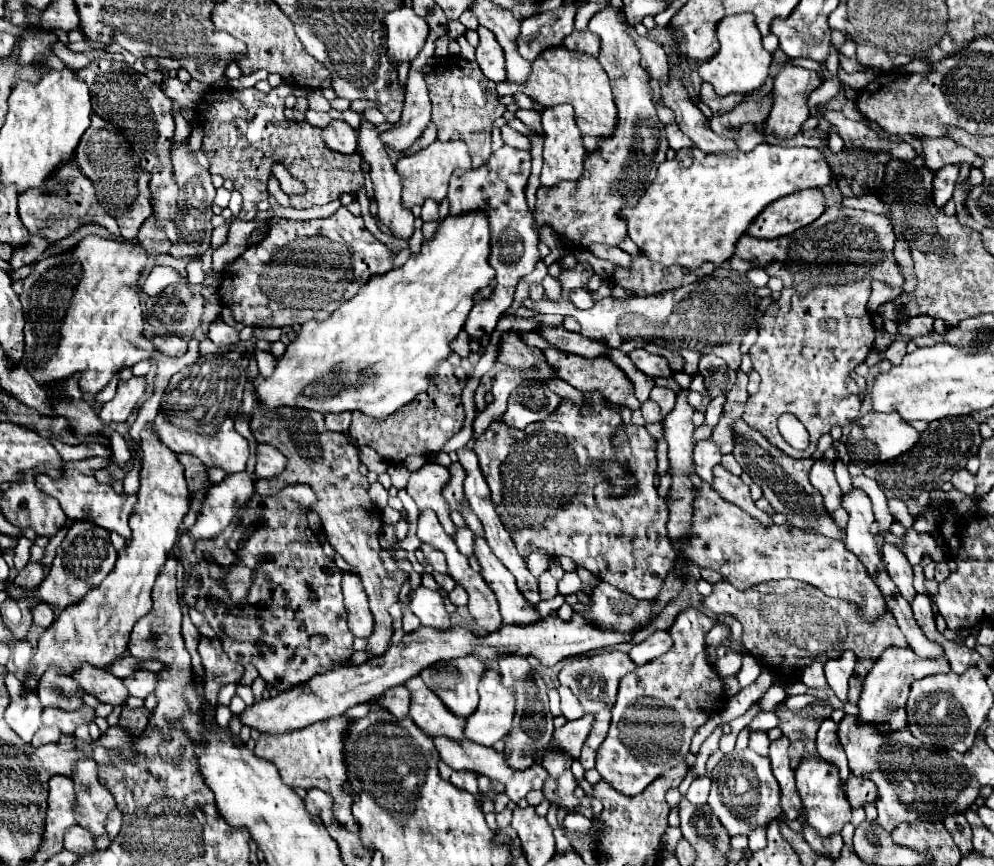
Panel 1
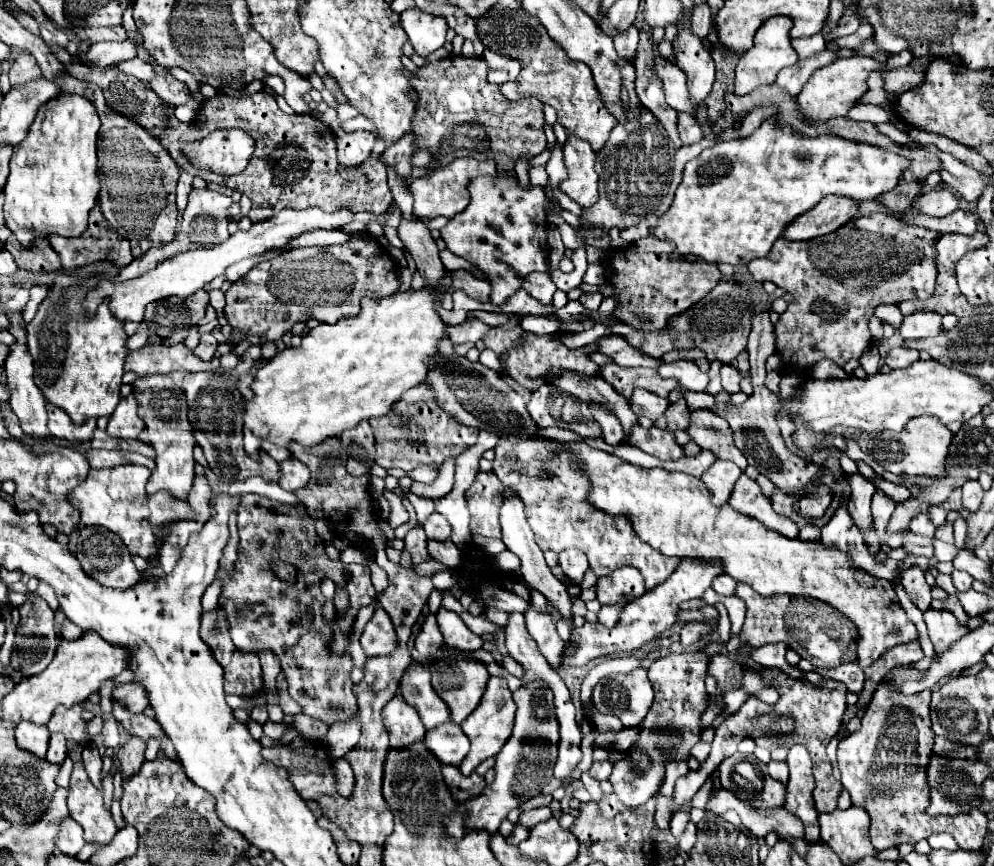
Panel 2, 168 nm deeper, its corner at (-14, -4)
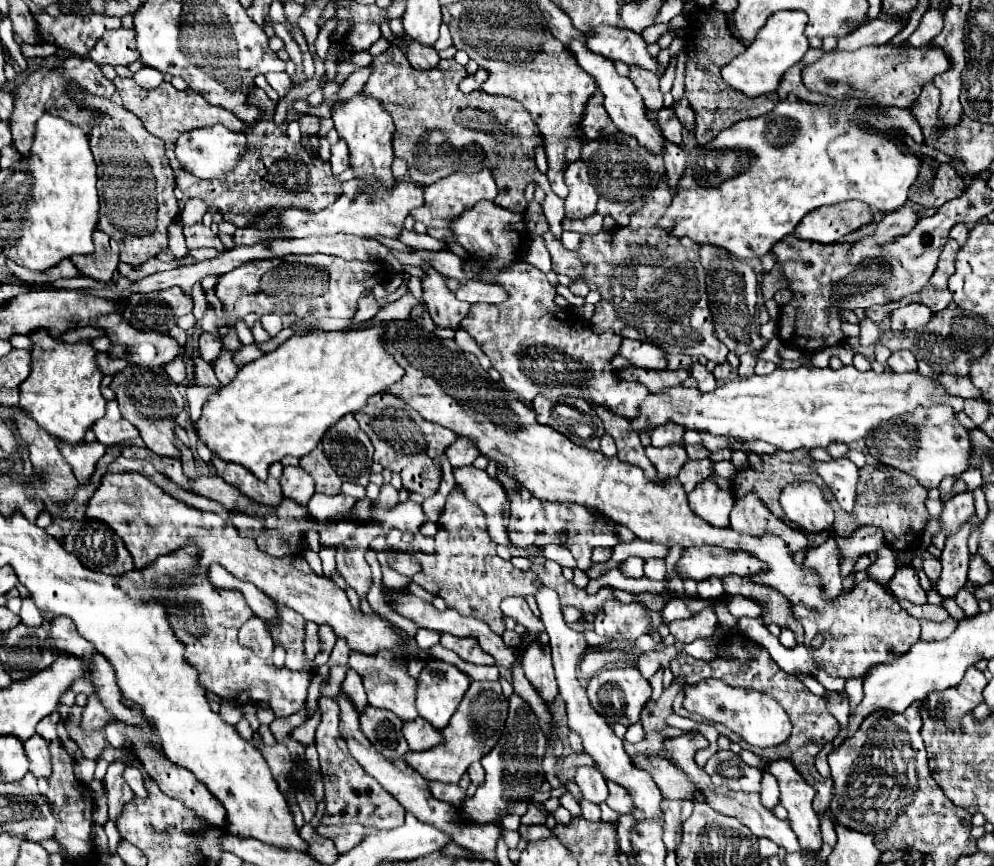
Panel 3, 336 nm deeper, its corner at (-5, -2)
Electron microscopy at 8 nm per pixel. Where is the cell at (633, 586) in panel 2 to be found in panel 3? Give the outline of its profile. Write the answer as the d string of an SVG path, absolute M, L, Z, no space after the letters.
M628 557L624 563L620 563L620 573L624 577L634 577L634 579L640 579L644 573L642 573L642 565L644 565L644 559L640 557Z

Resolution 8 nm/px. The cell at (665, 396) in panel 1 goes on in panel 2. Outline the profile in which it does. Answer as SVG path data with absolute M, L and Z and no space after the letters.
M679 399L677 403L671 403L665 417L667 417L667 431L687 429L689 427L689 409L685 405L685 399Z

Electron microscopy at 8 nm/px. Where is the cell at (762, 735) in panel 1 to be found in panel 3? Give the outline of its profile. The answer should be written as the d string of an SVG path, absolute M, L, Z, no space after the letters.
M764 771L764 775L762 775L762 793L760 793L760 797L762 797L762 805L768 807L768 809L772 809L778 803L778 781L768 771Z

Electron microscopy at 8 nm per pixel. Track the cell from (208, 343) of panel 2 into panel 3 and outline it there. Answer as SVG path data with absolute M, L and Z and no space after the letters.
M202 333L200 339L198 339L198 349L200 349L200 357L206 361L206 363L212 363L218 353L220 353L220 341L216 337L212 337L210 333Z

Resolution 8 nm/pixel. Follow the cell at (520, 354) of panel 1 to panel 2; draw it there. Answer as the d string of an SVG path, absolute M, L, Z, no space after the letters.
M563 373L559 377L551 377L551 383L565 393L571 393L573 397L581 399L581 401L591 401L591 403L599 403L605 405L611 413L615 413L619 417L619 423L623 425L625 431L625 439L631 433L631 427L637 425L637 417L629 407L629 401L619 395L605 379L587 379L585 375L571 375L571 373Z

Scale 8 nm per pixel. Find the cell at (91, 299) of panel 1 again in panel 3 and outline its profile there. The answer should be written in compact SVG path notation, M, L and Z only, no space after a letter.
M46 329L28 335L32 341L32 371L20 385L20 407L52 437L68 443L80 443L88 427L92 427L106 413L106 399L100 393L102 369L98 369L98 351L90 341L64 343L52 337Z

